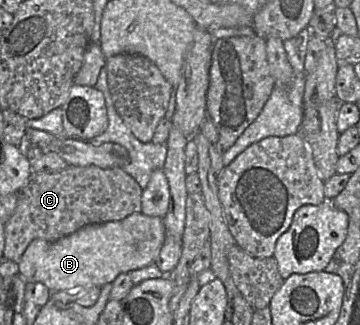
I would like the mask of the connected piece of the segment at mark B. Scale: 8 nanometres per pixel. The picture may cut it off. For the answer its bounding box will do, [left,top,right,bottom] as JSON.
[17,212,166,292]

